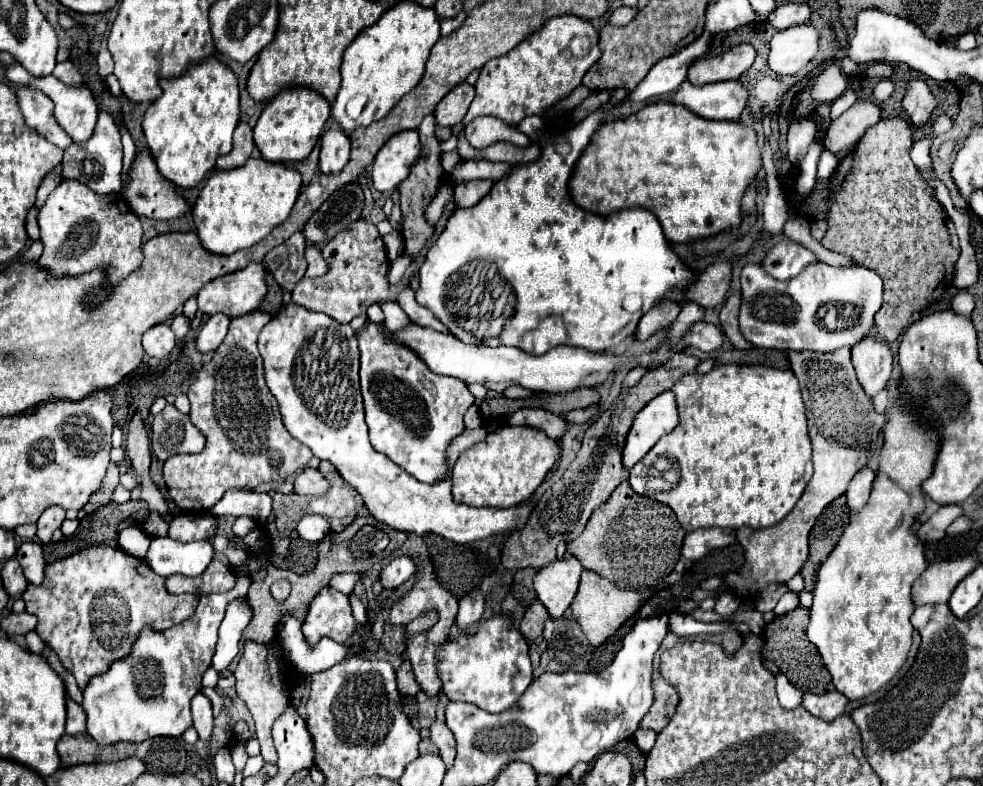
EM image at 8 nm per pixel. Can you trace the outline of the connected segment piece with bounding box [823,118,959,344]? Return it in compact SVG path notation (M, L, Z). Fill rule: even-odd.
M887 118L887 120L881 120L881 122L877 122L877 126L873 126L873 128L869 128L869 130L865 132L865 136L859 140L857 148L855 148L849 156L845 156L845 158L839 162L835 174L831 176L831 184L829 184L829 212L835 212L835 220L829 220L829 228L827 228L827 234L825 234L825 238L823 238L823 246L825 246L827 250L837 252L837 254L843 254L843 256L855 260L857 264L863 264L863 266L875 270L875 272L881 276L881 280L883 280L883 306L881 306L879 312L875 314L875 328L877 328L878 337L883 339L883 342L889 342L889 344L895 342L903 330L909 328L911 318L913 318L915 312L923 312L925 308L929 308L931 304L935 304L935 302L941 298L941 294L945 292L945 288L947 288L947 286L951 284L951 280L953 280L953 268L955 268L955 262L957 262L957 258L959 258L959 250L955 250L955 248L951 246L951 236L949 236L949 228L947 228L947 222L945 222L943 208L941 208L941 204L935 200L931 186L921 178L919 170L917 170L915 164L911 162L911 156L909 156L911 144L913 144L911 128L909 128L907 120L903 120L903 118Z

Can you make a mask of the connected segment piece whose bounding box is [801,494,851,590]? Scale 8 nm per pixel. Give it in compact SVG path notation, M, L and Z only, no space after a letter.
M845 494L835 498L817 518L811 536L809 536L809 558L801 568L801 576L805 580L805 590L815 588L815 576L819 566L827 560L829 552L837 546L843 530L849 524L851 510L847 506Z

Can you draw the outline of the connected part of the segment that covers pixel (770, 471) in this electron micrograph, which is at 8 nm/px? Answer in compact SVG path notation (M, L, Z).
M725 364L725 366L715 366L711 372L707 374L689 374L689 378L681 378L681 382L677 382L677 386L673 388L675 394L675 402L677 402L677 412L679 412L679 424L675 426L675 430L667 436L663 436L633 468L629 474L629 484L631 488L647 498L653 498L657 502L667 504L675 514L677 520L681 522L681 526L687 532L693 532L697 528L743 528L743 526L751 526L751 528L771 528L775 524L779 524L789 510L793 510L795 502L801 498L811 474L813 474L813 466L811 466L811 440L807 434L807 418L805 418L805 406L801 400L801 392L799 392L799 384L797 378L791 370L779 370L779 368L769 368L769 366L759 366L759 364Z

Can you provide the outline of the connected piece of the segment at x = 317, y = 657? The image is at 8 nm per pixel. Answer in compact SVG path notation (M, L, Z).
M283 614L277 622L277 642L283 648L285 668L289 674L307 680L347 656L347 648L331 638L321 638L321 642L311 646L301 626L303 622L293 614Z

